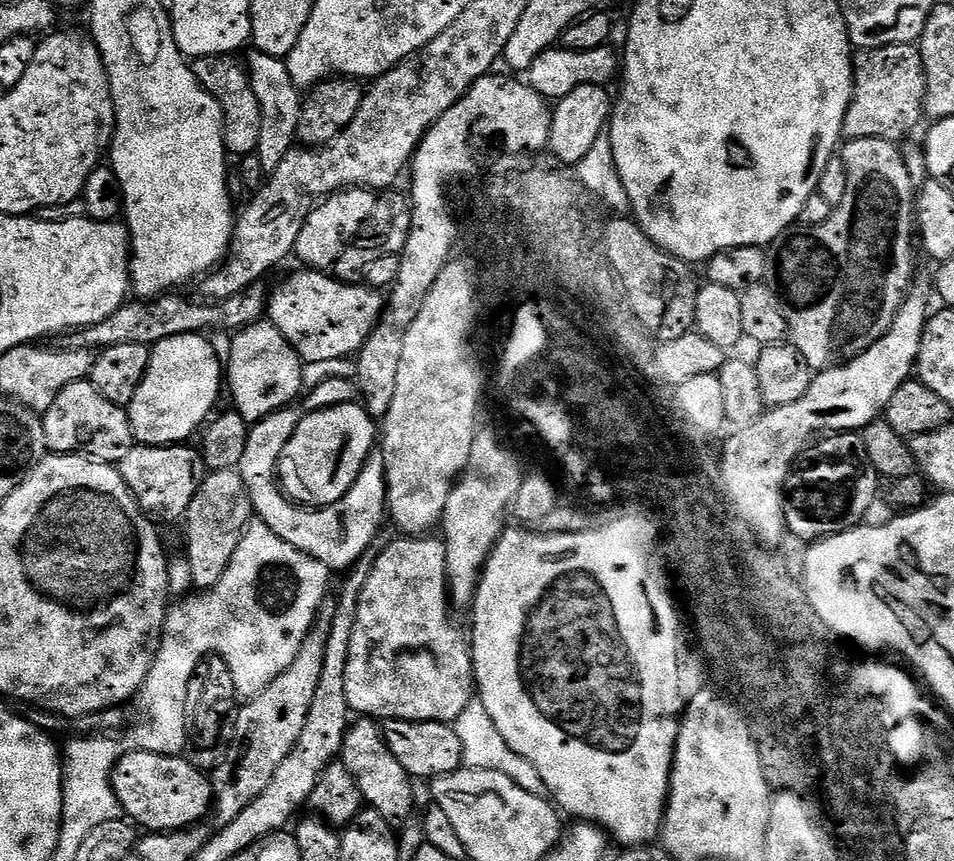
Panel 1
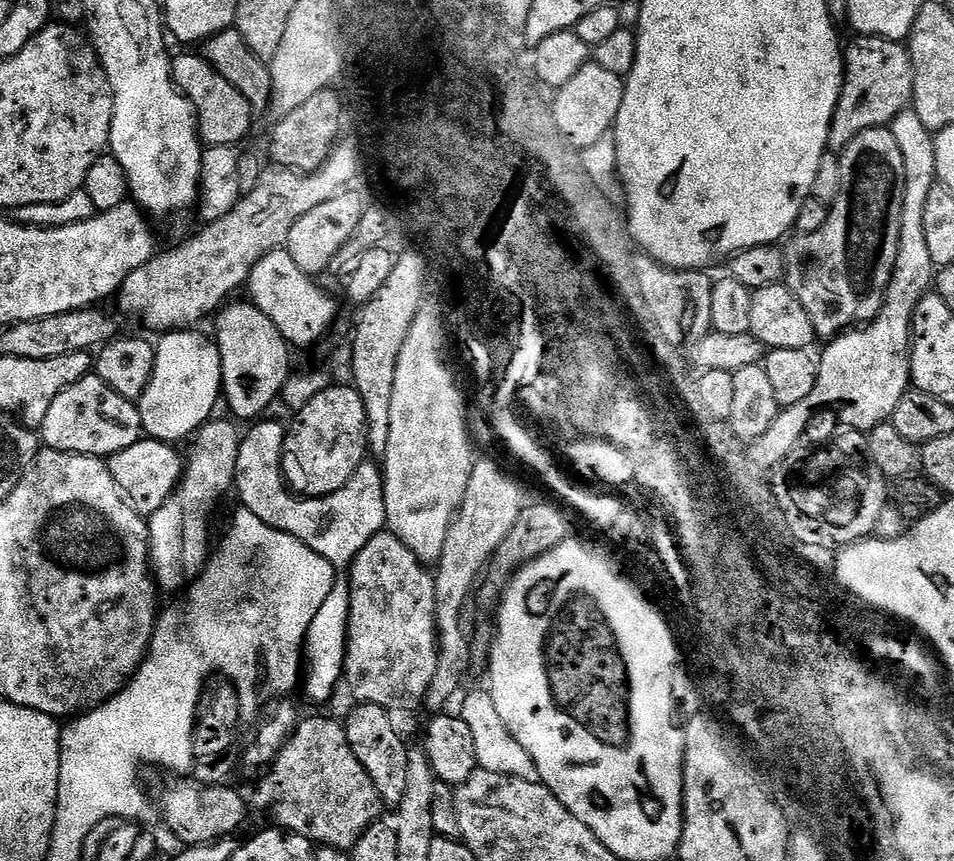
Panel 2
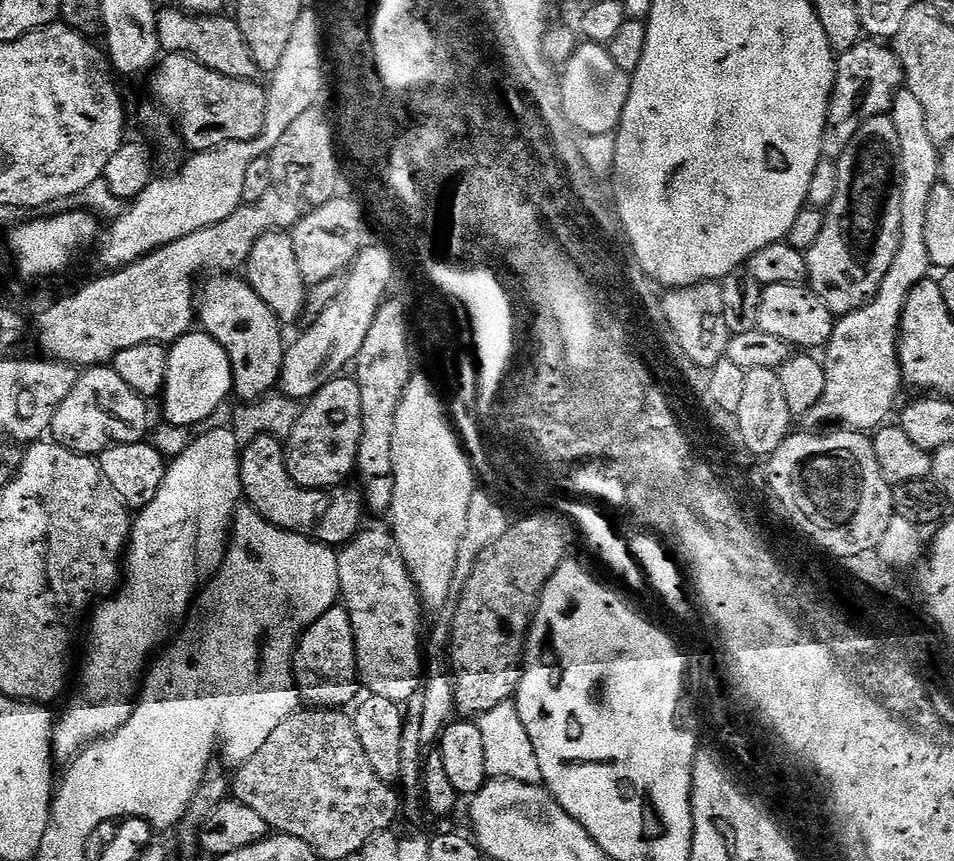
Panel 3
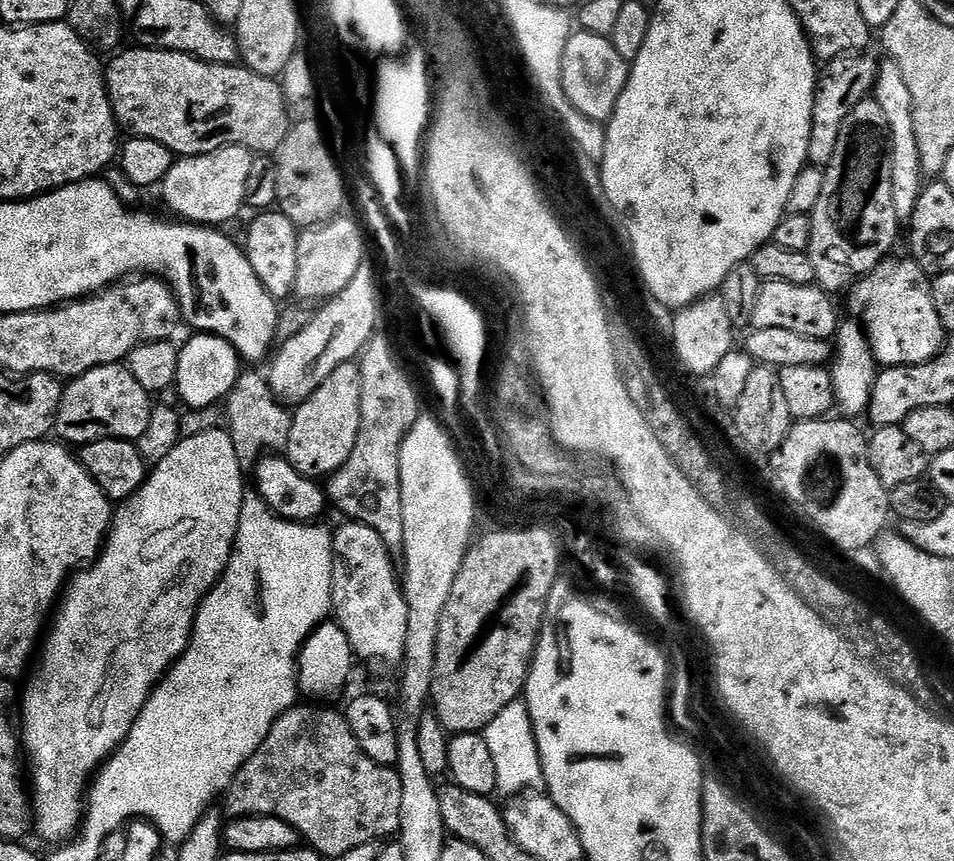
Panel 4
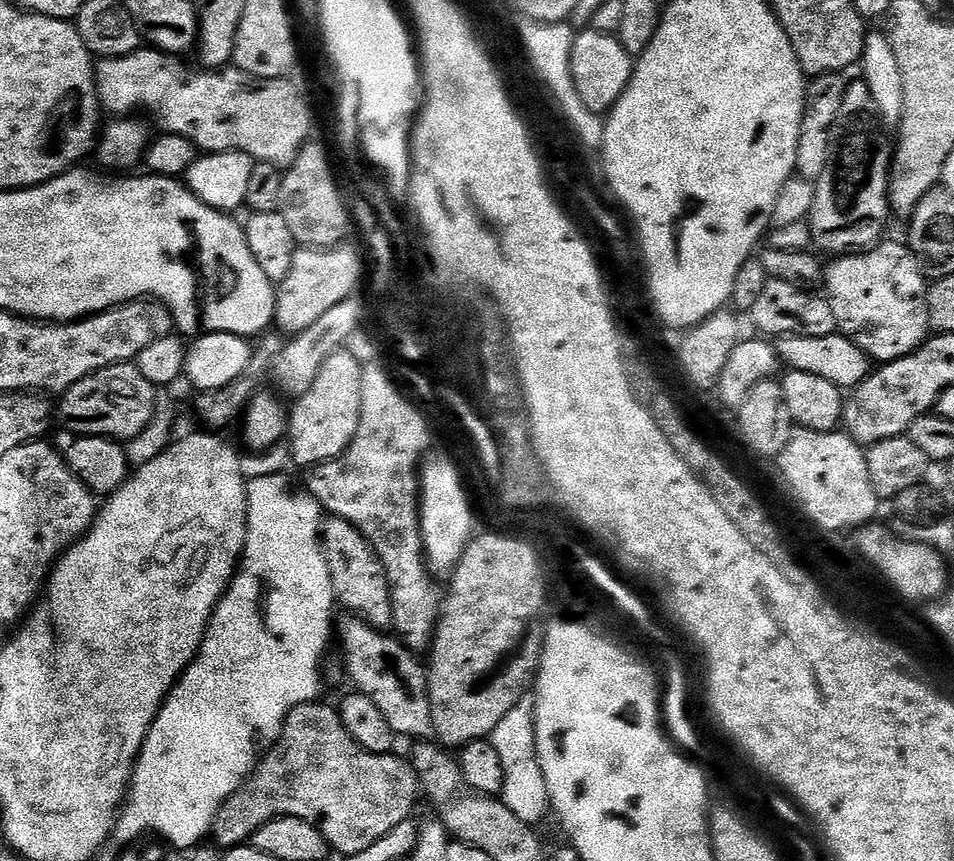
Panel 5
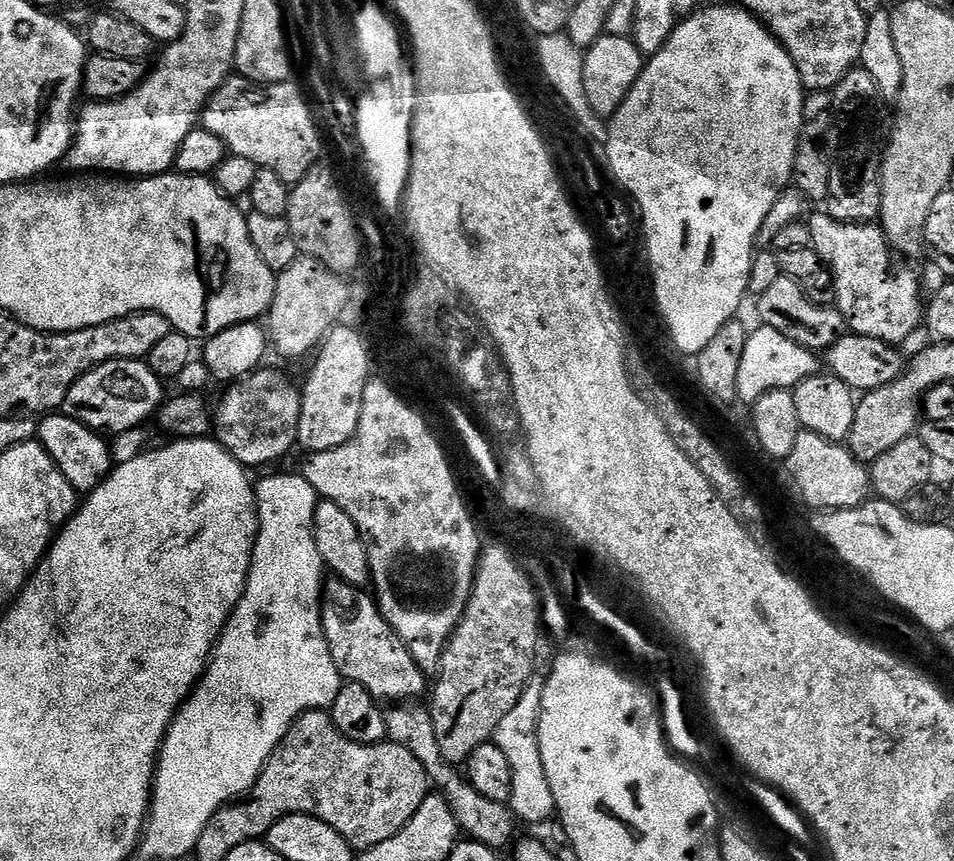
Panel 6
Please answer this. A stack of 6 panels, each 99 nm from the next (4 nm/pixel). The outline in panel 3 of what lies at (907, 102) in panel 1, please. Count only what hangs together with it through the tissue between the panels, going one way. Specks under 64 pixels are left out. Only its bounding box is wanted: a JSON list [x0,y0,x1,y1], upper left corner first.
[820,38,906,162]

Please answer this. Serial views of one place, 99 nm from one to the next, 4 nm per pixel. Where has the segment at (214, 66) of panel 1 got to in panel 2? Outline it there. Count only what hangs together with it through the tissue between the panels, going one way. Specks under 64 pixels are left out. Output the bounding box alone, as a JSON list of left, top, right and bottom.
[172,55,254,148]

